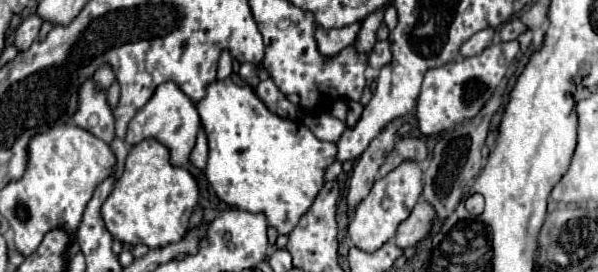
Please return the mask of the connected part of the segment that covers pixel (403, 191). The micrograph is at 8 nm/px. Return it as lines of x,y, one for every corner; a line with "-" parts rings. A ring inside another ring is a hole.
404,161
400,167
390,171
386,177
378,179
368,193
366,199
362,199
354,211
354,217
348,225
348,235
352,243
366,253
378,251
386,241
390,241
396,235
398,225
408,219
410,209
416,205
418,197
422,193
422,171
414,161

